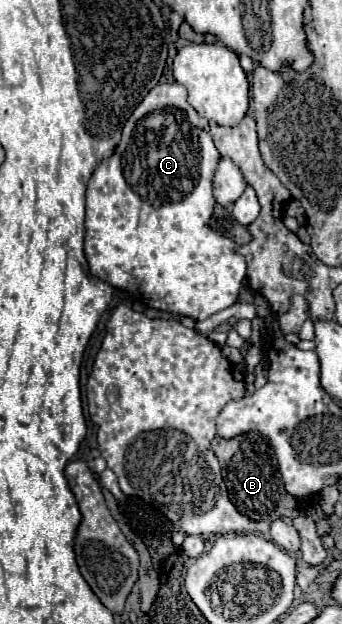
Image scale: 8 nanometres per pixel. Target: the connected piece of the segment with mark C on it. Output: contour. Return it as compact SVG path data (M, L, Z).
M159 83L157 87L153 87L145 99L139 103L139 107L133 111L133 115L129 117L129 121L123 127L123 137L121 143L117 145L115 153L103 161L87 187L87 215L85 215L85 255L89 261L89 271L93 277L107 281L109 285L117 287L117 289L125 289L129 293L133 293L135 297L139 297L145 305L173 313L173 315L183 315L183 317L191 317L195 321L203 321L207 317L211 317L213 313L231 307L237 301L237 293L241 289L241 281L247 273L245 267L245 259L235 251L235 243L223 235L217 235L211 227L209 227L209 219L215 207L215 197L213 197L213 169L217 167L219 161L219 153L213 145L213 139L209 135L209 123L205 117L201 117L187 101L187 89L179 83Z

